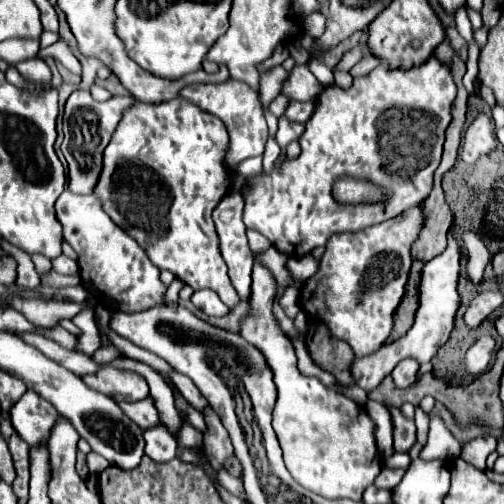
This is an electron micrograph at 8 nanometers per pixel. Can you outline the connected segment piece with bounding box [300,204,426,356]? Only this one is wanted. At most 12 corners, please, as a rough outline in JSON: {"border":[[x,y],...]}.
{"border":[[424,206],[338,234],[300,304],[376,352],[404,296]]}

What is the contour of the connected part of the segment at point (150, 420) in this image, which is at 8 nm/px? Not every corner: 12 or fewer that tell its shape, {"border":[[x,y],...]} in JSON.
{"border":[[150,396],[118,405],[142,430],[164,424]]}

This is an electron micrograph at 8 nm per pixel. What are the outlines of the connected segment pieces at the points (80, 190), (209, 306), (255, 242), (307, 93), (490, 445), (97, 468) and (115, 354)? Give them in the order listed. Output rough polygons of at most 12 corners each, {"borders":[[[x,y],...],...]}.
{"borders":[[[76,90],[64,110],[68,190],[92,194],[132,96],[92,100]],[[212,290],[192,294],[192,304],[208,316],[226,316],[230,308]],[[248,230],[248,244],[252,252],[262,252],[272,245],[256,230]],[[306,66],[290,72],[281,94],[315,101],[324,86]],[[478,436],[462,446],[460,458],[486,470],[496,436]],[[96,452],[88,454],[90,474],[100,474],[110,464]],[[100,348],[92,358],[108,364],[120,358],[118,348]]]}

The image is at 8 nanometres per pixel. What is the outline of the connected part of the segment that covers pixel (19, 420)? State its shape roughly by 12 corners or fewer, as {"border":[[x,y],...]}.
{"border":[[34,390],[10,410],[28,446],[44,446],[60,414]]}

